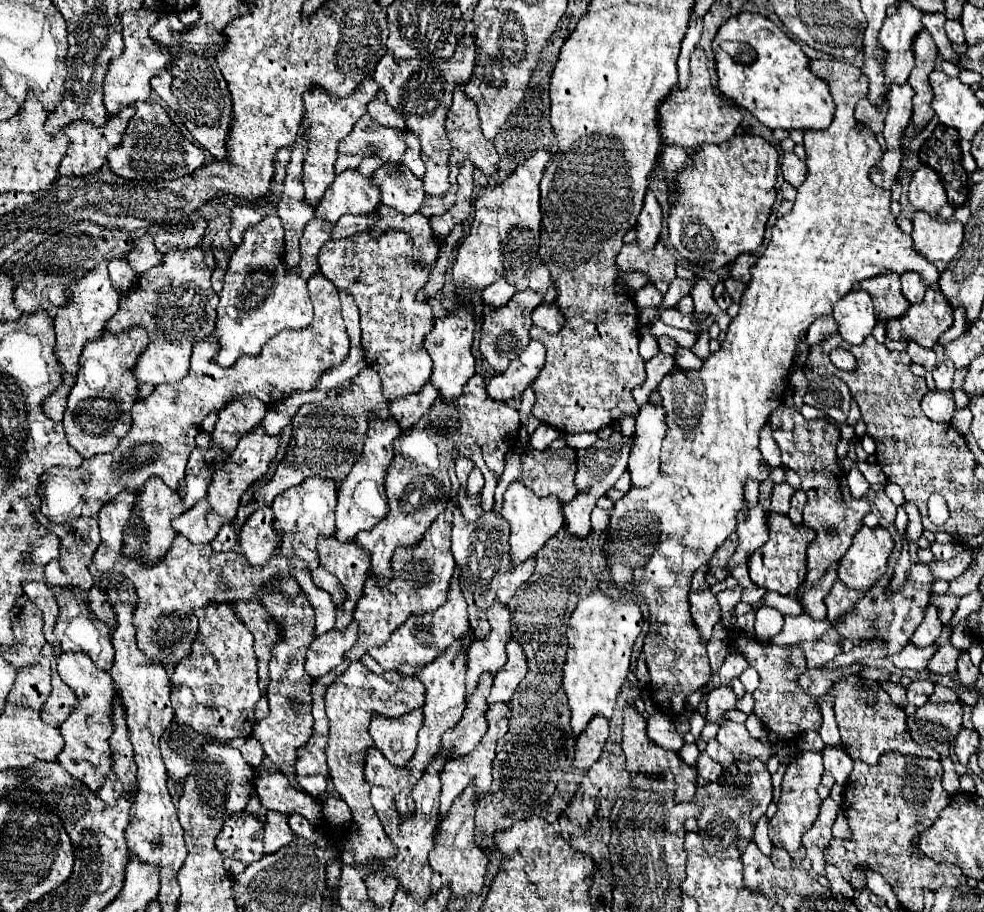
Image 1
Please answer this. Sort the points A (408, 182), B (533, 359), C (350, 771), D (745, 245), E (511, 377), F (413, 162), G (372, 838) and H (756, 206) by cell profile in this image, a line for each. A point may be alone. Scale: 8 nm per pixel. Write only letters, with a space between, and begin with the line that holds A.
A
B E
C G
D H
F

